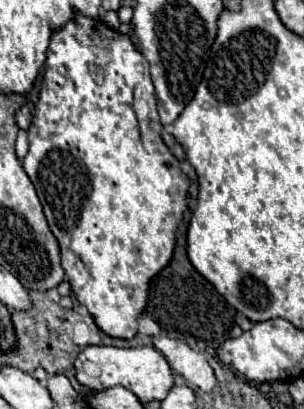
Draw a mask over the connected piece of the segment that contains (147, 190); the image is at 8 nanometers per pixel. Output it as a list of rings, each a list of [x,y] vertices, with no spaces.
[[[76,16],[74,20],[70,20],[66,24],[66,28],[56,32],[52,36],[52,40],[50,40],[46,68],[44,68],[46,70],[44,72],[44,84],[42,84],[42,90],[40,90],[40,100],[36,104],[34,122],[32,122],[30,130],[28,130],[30,150],[28,150],[26,158],[22,160],[22,166],[24,166],[26,174],[28,174],[28,178],[32,180],[34,188],[36,188],[36,194],[38,194],[38,198],[42,202],[48,226],[50,226],[52,234],[58,240],[60,256],[62,256],[62,268],[64,268],[66,278],[68,278],[68,282],[70,282],[70,286],[72,286],[72,290],[76,294],[76,300],[88,308],[88,312],[92,314],[96,326],[104,334],[108,334],[112,338],[124,338],[124,340],[132,340],[138,334],[138,318],[146,310],[148,292],[150,292],[150,280],[162,268],[166,268],[168,262],[172,260],[178,222],[182,220],[182,214],[184,214],[186,206],[191,201],[188,194],[190,180],[188,180],[188,176],[184,176],[184,172],[180,170],[180,162],[176,160],[176,156],[166,148],[166,144],[160,138],[162,124],[160,124],[157,102],[156,98],[154,98],[154,86],[152,86],[149,69],[150,65],[146,62],[146,58],[134,48],[134,44],[130,42],[128,36],[124,36],[124,34],[120,34],[116,30],[110,30],[100,20],[92,20],[92,18],[84,18],[84,16]]]

